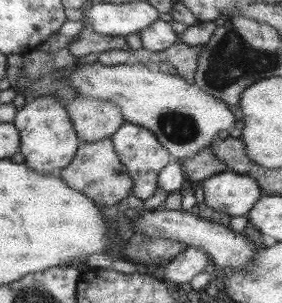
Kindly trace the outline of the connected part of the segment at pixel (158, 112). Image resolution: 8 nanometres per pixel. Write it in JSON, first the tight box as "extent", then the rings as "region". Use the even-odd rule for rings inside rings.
{"extent":[66,62,236,159],"region":[[[100,62],[77,64],[76,70],[68,72],[66,81],[72,85],[76,96],[117,104],[124,122],[149,129],[176,159],[196,156],[201,148],[208,147],[220,130],[227,131],[236,122],[234,114],[220,98],[172,72],[162,73],[138,62],[112,66],[104,66]]]}

